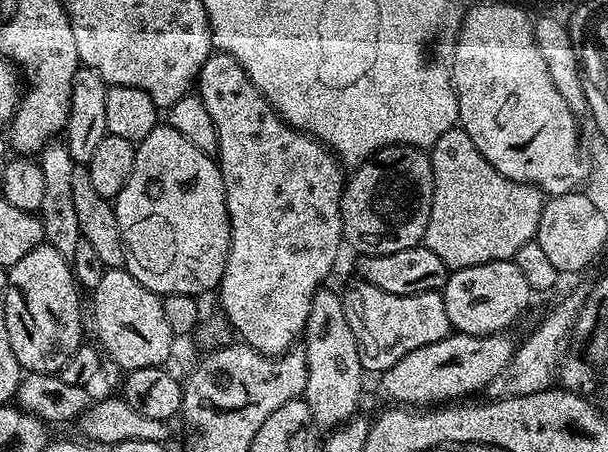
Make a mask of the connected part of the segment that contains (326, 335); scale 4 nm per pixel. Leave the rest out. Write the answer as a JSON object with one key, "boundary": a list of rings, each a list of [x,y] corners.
{"boundary":[[[324,286],[315,292],[301,337],[301,351],[307,363],[302,399],[307,401],[316,425],[323,430],[339,427],[360,411],[359,395],[363,392],[365,377],[361,354],[357,354],[357,338],[353,338],[349,318],[345,318],[342,295],[338,291],[330,292],[329,288]]]}

